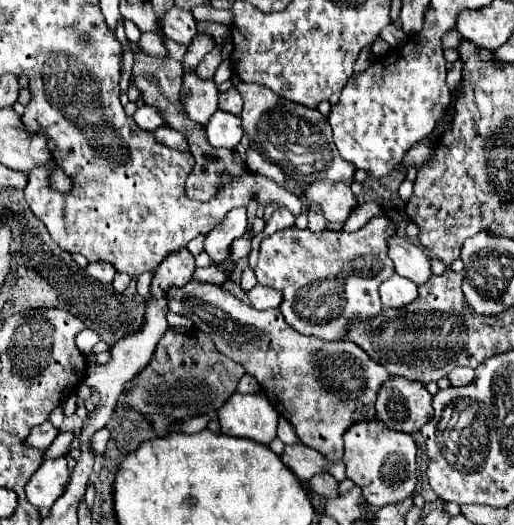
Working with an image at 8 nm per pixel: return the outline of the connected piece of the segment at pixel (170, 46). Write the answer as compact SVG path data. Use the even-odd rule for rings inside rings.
M165 38L165 42L167 42L167 52L169 52L169 56L177 61L182 62L186 54L187 47L185 45L173 42L173 40L169 40L169 38Z

